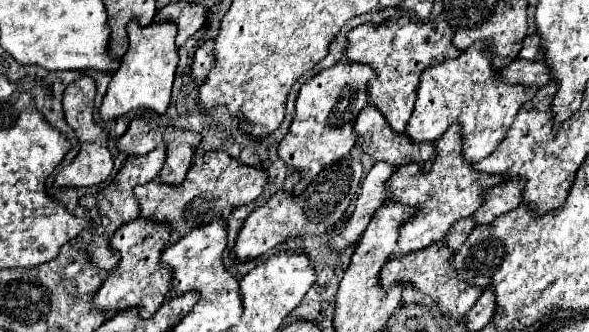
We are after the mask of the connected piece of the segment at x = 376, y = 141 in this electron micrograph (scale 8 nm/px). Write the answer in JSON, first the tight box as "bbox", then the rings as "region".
{"bbox":[355,106,435,174],"region":[[[365,106],[361,110],[361,114],[357,116],[357,122],[355,122],[355,134],[363,140],[361,142],[361,150],[365,154],[369,154],[375,162],[387,162],[391,166],[405,166],[405,164],[419,164],[425,174],[431,172],[433,168],[433,160],[435,160],[435,146],[425,142],[425,144],[415,144],[411,142],[405,134],[395,134],[389,124],[385,122],[383,114],[379,110],[375,110],[375,106]]]}

